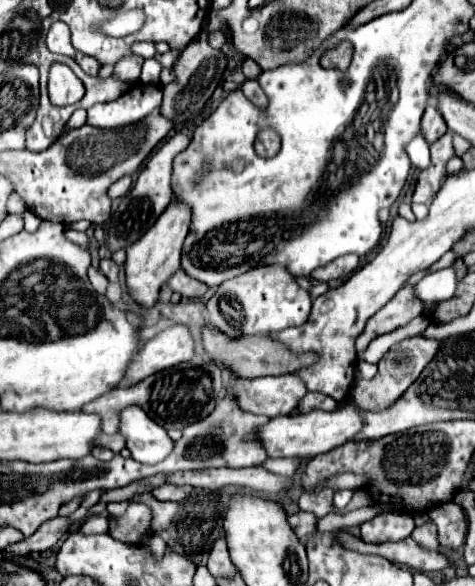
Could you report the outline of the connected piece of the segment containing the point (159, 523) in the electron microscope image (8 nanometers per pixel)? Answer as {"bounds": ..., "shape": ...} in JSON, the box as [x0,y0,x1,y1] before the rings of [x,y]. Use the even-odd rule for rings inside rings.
{"bounds":[135,493,179,533],"shape":[[[151,493],[139,495],[139,497],[135,497],[135,501],[143,501],[153,511],[153,523],[151,523],[153,533],[161,533],[175,519],[175,513],[179,509],[177,503],[161,503]]]}

